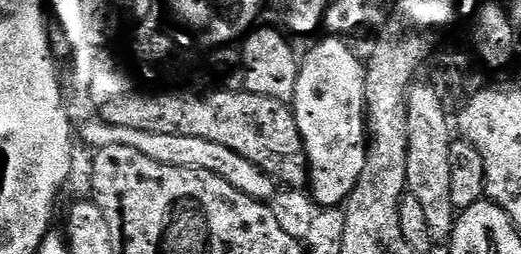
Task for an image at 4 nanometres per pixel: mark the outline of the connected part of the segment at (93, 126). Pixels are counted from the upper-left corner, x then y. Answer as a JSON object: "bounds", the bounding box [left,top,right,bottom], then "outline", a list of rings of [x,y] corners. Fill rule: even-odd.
{"bounds":[80,117,276,201],"outline":[[[94,117],[83,122],[80,127],[80,139],[90,146],[90,149],[99,151],[108,145],[128,145],[132,149],[140,149],[144,157],[152,157],[152,161],[160,161],[160,165],[172,165],[180,169],[196,169],[207,171],[240,189],[253,199],[270,201],[276,192],[276,184],[271,175],[264,173],[252,161],[244,161],[240,153],[232,153],[224,145],[216,145],[216,141],[204,141],[201,137],[176,137],[176,133],[144,133],[140,129],[124,129],[111,123],[106,123],[101,117]]]}

